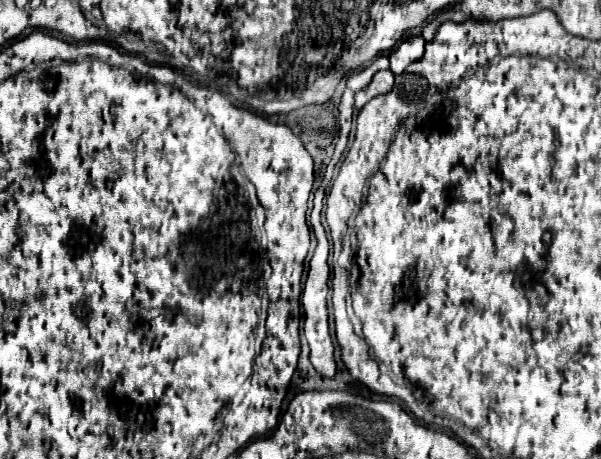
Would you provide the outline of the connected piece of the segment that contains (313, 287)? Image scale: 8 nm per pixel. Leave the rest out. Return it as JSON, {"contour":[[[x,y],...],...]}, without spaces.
{"contour":[[[321,185],[314,194],[313,208],[310,214],[310,224],[316,234],[316,250],[314,256],[310,260],[310,270],[306,276],[306,284],[302,290],[302,310],[304,310],[304,336],[308,340],[310,346],[310,362],[316,368],[316,372],[324,378],[334,378],[336,374],[336,360],[334,360],[334,344],[328,332],[328,308],[326,308],[326,300],[328,300],[328,276],[330,276],[330,268],[328,268],[328,252],[330,252],[330,244],[326,238],[326,232],[321,223],[321,212],[324,206],[324,197],[327,185]]]}

